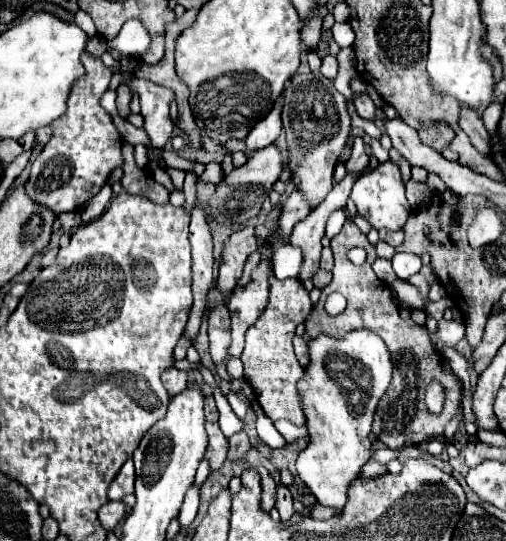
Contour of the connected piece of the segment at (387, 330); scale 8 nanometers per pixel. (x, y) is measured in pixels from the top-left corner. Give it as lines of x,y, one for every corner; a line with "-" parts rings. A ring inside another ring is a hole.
347,221
341,229
339,235
335,235
331,239
331,249
335,255
335,267
333,267
333,281
321,291
321,299
319,303
313,307
311,315
305,321
307,327
307,337
315,339
319,335
329,335
336,339
345,337
347,331
355,331
355,329
371,329
375,335
379,335
389,353
391,353
391,361
393,361
393,379
391,385
387,389
387,393
381,397
377,411
375,411
375,419
373,419
373,437
383,441
389,449
403,449
403,447
411,447
411,445
421,445
425,439
433,439
433,437
443,437
445,435
445,427
447,423
457,415
459,411
459,399
461,399
461,391
463,391
463,383
455,373
447,373
441,365
441,355
437,353
427,327
413,323
411,319
403,319
399,313
399,303
395,301
391,289
377,279
377,275
371,269
375,255
375,247
369,243
367,235
363,235
359,231
359,227
353,221
-
361,245
367,251
367,261
363,265
353,265
347,257
347,253
355,247
-
333,291
341,291
341,295
345,295
347,299
347,309
341,315
329,315
325,311
325,297
-
429,381
439,381
445,385
445,407
441,411
441,415
431,415
425,407
425,385

